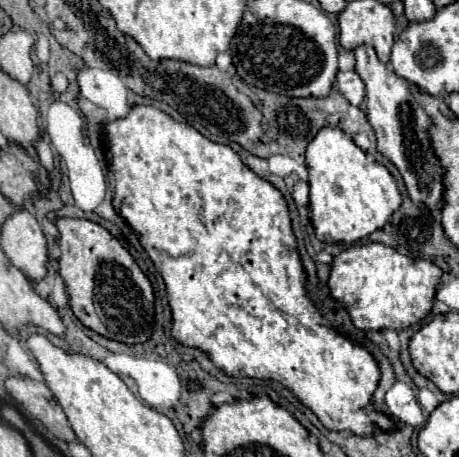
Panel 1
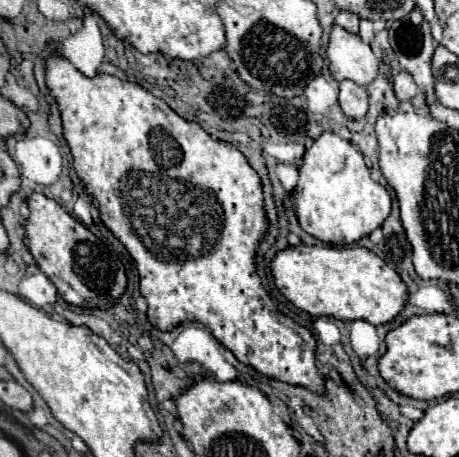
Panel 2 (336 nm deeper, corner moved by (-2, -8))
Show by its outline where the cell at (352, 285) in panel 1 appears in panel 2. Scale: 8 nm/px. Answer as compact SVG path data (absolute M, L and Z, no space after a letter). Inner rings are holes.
M292 246L280 254L276 254L272 262L272 274L274 284L278 290L288 298L296 308L312 314L312 316L330 316L336 320L366 320L374 326L382 326L392 322L408 304L408 288L398 276L394 268L390 268L382 258L378 258L372 250L360 248L360 246L346 246L346 248L334 248L334 246Z

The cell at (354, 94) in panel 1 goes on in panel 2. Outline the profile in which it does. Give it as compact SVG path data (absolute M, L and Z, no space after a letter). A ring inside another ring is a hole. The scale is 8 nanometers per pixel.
M342 80L340 82L340 96L338 96L340 108L346 116L350 118L360 118L366 116L368 112L368 94L364 86L358 86L352 80Z

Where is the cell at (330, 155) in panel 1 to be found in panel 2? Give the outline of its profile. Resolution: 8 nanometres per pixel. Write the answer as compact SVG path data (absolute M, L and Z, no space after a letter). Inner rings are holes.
M326 130L306 150L300 166L300 180L292 190L300 226L330 246L348 246L380 228L392 208L392 194L374 182L364 164L362 152L342 136Z

